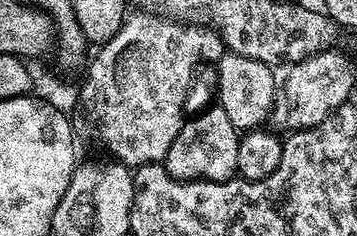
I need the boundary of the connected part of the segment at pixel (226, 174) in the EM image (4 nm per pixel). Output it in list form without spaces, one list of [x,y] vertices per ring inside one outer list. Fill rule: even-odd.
[[[211,105],[211,110],[198,114],[194,119],[183,121],[176,140],[172,140],[172,148],[168,148],[164,165],[168,173],[181,182],[227,182],[238,174],[238,140],[240,132],[228,120],[228,112],[220,105]]]

